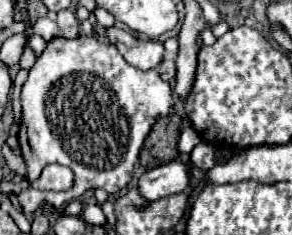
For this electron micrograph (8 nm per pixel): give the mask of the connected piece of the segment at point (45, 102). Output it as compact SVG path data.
M57 36L57 38L53 38L53 40L47 42L47 48L43 50L43 54L37 58L35 66L31 68L29 80L25 82L23 92L21 92L21 104L23 104L23 118L21 118L21 124L19 124L19 134L17 134L17 138L19 138L19 146L21 146L21 152L23 152L23 158L25 158L25 162L27 162L27 178L29 178L31 182L37 180L37 178L41 176L41 170L43 170L47 164L61 164L61 166L67 166L67 168L71 168L71 170L75 172L75 186L73 186L71 190L65 190L65 192L45 192L45 190L37 190L37 188L23 190L23 192L17 196L17 198L19 198L19 204L21 204L21 208L23 208L25 214L33 214L35 210L41 210L45 204L51 204L53 208L61 208L61 206L69 204L71 200L77 200L83 192L87 192L87 190L91 190L91 188L103 188L107 194L117 194L121 188L125 188L125 186L129 184L129 180L131 180L131 174L133 174L135 164L139 162L139 150L141 150L141 146L143 146L145 136L149 134L149 130L151 130L151 126L155 124L155 120L161 118L161 116L167 116L169 110L173 108L173 92L171 92L169 82L163 82L155 70L143 72L143 70L137 70L137 68L133 68L131 64L127 64L125 58L119 54L119 50L117 50L113 44L103 44L103 42L99 42L95 36L77 36L77 38L73 38L73 40Z

